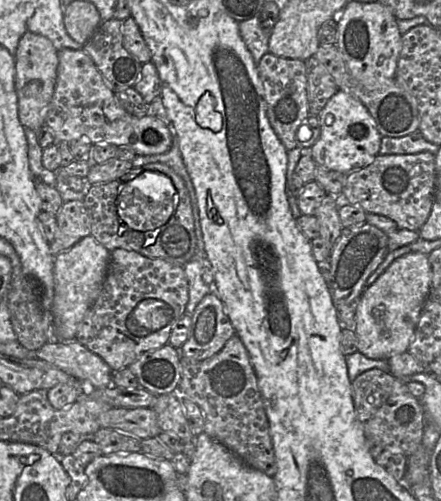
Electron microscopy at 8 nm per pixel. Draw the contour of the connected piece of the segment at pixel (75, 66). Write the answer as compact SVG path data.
M82 49L57 51L57 79L46 114L45 124L51 129L55 142L87 140L91 144L109 143L128 146L136 155L165 153L173 143L171 127L156 117L135 117L125 111L115 100L91 57Z

